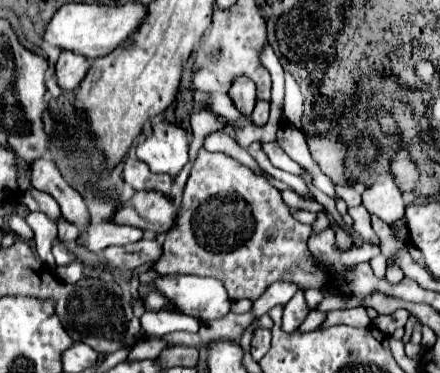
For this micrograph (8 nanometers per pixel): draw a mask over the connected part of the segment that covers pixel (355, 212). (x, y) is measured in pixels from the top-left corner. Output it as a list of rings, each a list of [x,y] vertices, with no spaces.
[[[359,205],[359,207],[353,207],[353,209],[349,209],[349,215],[353,217],[353,229],[355,231],[359,231],[361,235],[363,235],[363,239],[365,241],[369,241],[371,245],[381,245],[381,241],[379,241],[379,237],[375,235],[375,231],[371,229],[371,219],[369,219],[369,211],[363,207],[363,205]]]

